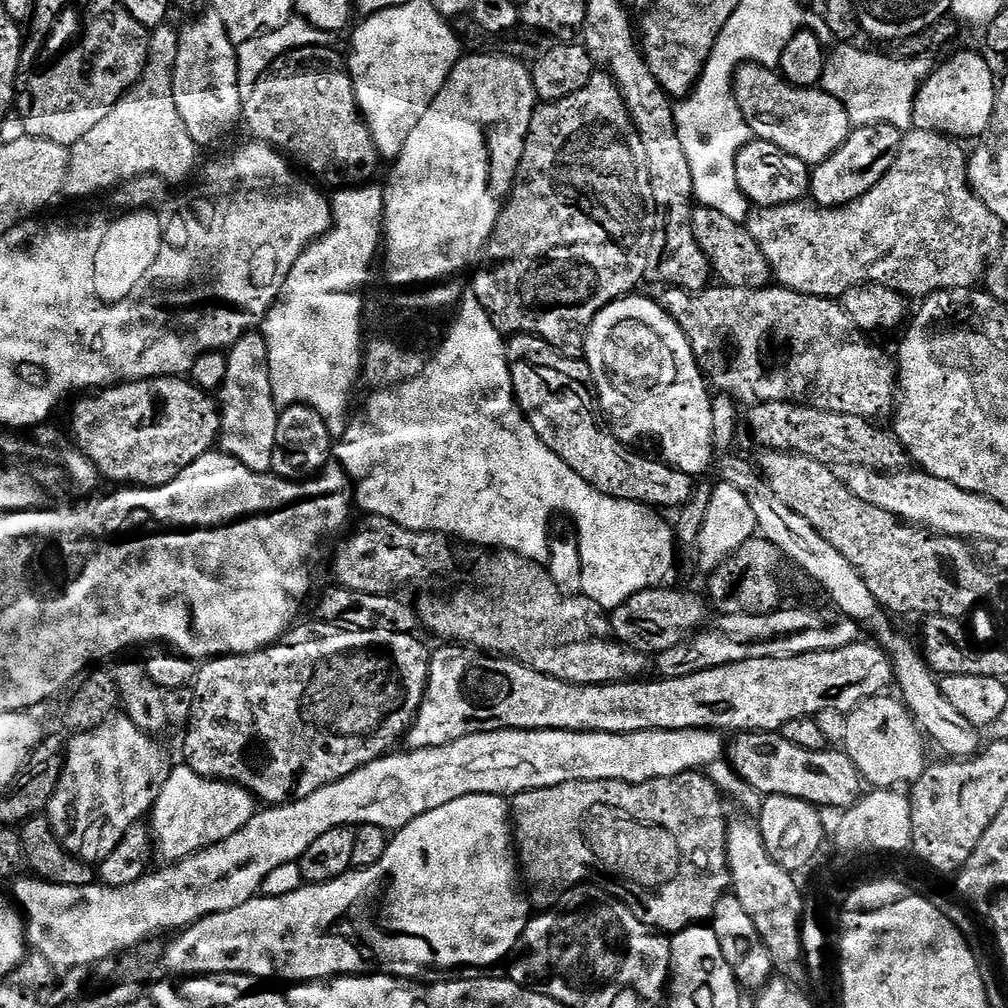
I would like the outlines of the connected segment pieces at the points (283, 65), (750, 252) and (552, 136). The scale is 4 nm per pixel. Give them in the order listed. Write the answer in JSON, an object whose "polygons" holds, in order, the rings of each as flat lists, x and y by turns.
{"polygons":[[[320,46,307,48,298,48,295,52,289,52,286,56,276,61,267,72,261,76,259,82,254,86,254,90,250,90,250,94,243,97,242,100,242,120,248,128,253,132,255,139,260,142,271,144,278,152,282,153,293,165,299,166,301,169,309,168,312,172,341,172,344,176,368,176,364,178,372,178,376,172,376,160,378,161,378,149,374,138,368,129,368,123,365,122,363,114,360,113,360,107,356,101,356,91,354,90,354,82,352,74,348,70,348,61,343,55,339,56,334,49,329,46]],[[696,206,692,209,692,229,694,238,706,254,711,271,730,287,763,288,773,279,772,267,766,262,766,254,754,242,747,227,734,218,726,218,726,214,718,214,718,210]],[[593,74,584,81,583,84,579,85,575,90,569,91,567,94,544,103,541,103,537,107,536,111,532,113,532,121,528,127,528,133,524,139,524,149,522,150,522,156,520,158,520,165,516,170,516,178,512,181,512,190,508,194,507,201,503,208,500,209,500,217,498,222,494,226,492,231,492,238,484,245,482,249,482,257,484,256,484,265,476,272,476,277,470,282,470,288,476,292,478,300,482,302,482,306,488,312,489,318,494,322,494,326,501,334,527,334,530,336,538,336,541,340,544,340,547,344,551,344,553,348,563,349,564,344,572,344,581,339,585,335,586,329,589,324,592,323,592,319,596,316,596,313,600,311,601,308,606,307,606,305,611,302,611,300,619,300,621,296,627,296,629,294,635,293,637,291,636,283,639,282,640,278,643,276,644,272,646,274,647,267,647,257,646,248,640,245,640,235,644,232,644,219,647,218,648,212,650,216,650,208,644,205,644,196,646,200,646,189,648,188,648,168,644,165,644,151,640,145,640,135,636,132,635,126,632,125,632,119,628,113,628,107,624,104,624,96,620,93,620,85,612,79,611,75,604,74,604,76,599,76,599,74]]]}

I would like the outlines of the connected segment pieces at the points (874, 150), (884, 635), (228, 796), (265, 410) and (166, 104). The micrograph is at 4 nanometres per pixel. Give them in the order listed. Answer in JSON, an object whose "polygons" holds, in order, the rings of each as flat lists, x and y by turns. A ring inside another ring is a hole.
{"polygons":[[[872,124,853,127,846,142,837,152,830,154,821,164,815,165,810,172,810,196,817,205,824,208,839,208,841,204,851,204,879,182,888,172,902,139,901,129,890,124]],[[882,624,876,634,879,647,887,653,892,664,893,679,900,688,900,698,905,708,912,713,914,721,919,729,927,734,947,753,947,757,953,759,967,759,978,751,982,739,976,726,962,717,954,706,950,705,944,695,941,694,939,681,927,665,919,647,892,630,888,625]],[[187,766,173,767,164,777,164,785,150,813,150,830,154,835,154,848,165,856,165,861,175,862,193,856,212,844,230,838,257,811,258,804,251,792,227,780,200,776]],[[259,331,247,332,226,352,228,370,218,389,220,406,220,438,218,448,235,460,241,460,255,472,268,472,274,458,280,412,272,396,272,382,268,373,268,347]],[[165,22,151,29,148,64,140,81,111,105,91,130,71,145,70,166,63,191,65,197,88,198,91,192,104,194,137,176,153,174,175,182,197,171,198,145,194,138,190,138,190,130,186,128,174,100,172,67,176,64,180,34,170,25]]]}

